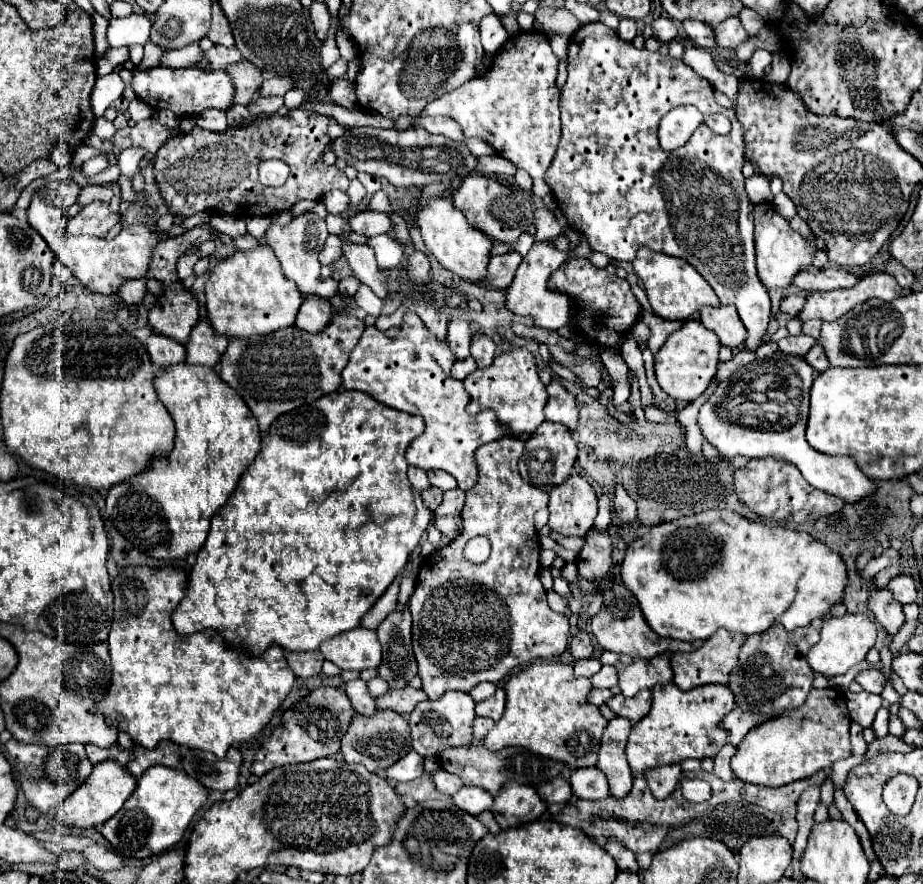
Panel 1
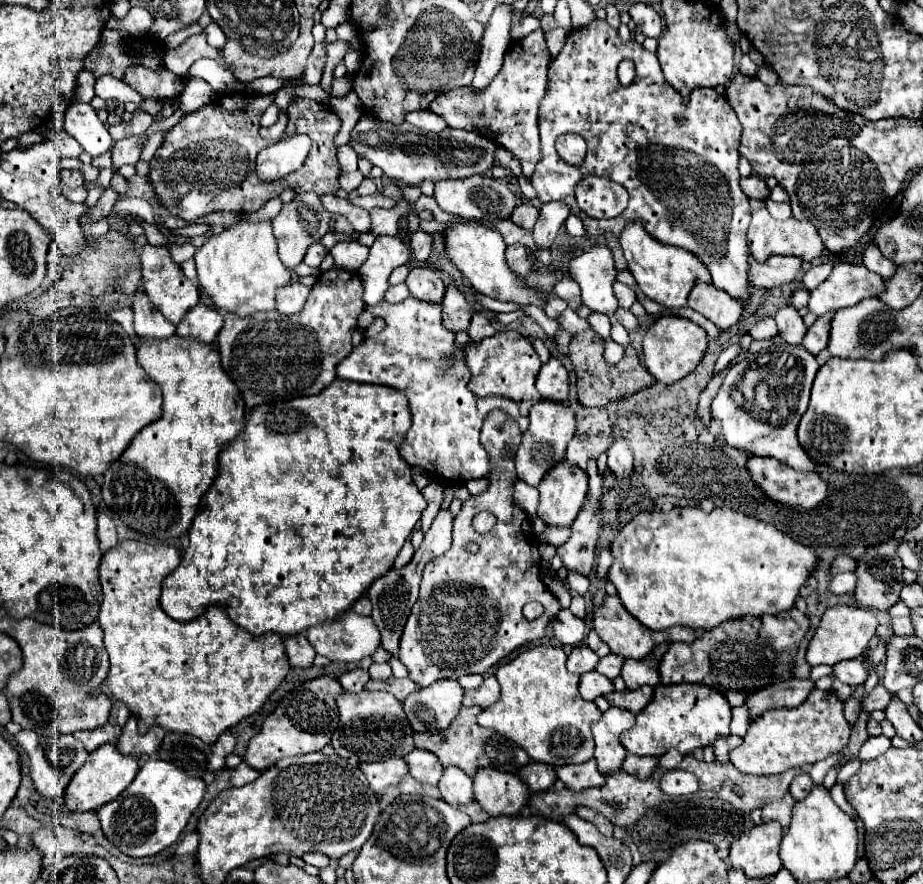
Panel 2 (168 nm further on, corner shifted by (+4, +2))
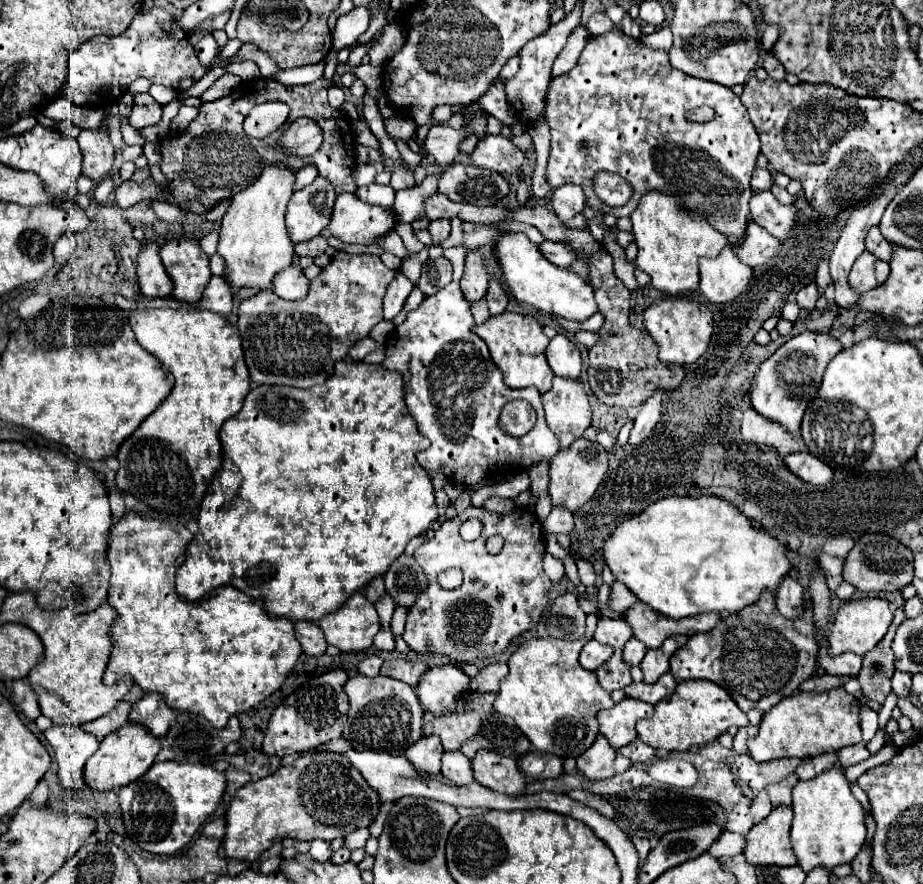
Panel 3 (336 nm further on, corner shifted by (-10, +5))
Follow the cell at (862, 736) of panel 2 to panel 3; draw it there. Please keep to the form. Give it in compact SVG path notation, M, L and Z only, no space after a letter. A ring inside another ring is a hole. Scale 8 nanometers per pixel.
M901 608L895 610L895 618L887 630L887 634L883 636L883 640L863 656L863 668L857 676L863 694L869 700L877 700L879 704L883 704L885 696L891 692L891 676L895 672L893 666L893 650L891 650L891 642L895 636L895 630L899 628L899 624L905 620L905 614Z

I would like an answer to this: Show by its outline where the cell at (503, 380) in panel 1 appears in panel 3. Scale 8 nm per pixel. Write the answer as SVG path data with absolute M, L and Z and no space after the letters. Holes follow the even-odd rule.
M503 312L503 316L493 316L487 320L487 324L475 326L473 332L485 340L495 366L503 372L505 386L509 388L535 386L541 394L545 394L551 388L553 372L545 356L549 338L543 334L543 328L535 318L513 314L513 312Z

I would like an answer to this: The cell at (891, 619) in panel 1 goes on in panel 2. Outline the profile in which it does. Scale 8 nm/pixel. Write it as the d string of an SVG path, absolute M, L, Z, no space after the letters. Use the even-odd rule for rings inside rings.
M897 541L877 543L877 545L871 545L867 549L865 557L857 559L857 569L855 569L857 585L855 585L855 591L853 591L857 603L887 611L893 603L899 601L899 591L903 587L903 581L899 579L901 573L903 573L903 563L901 563L901 559L897 555L897 547L899 547ZM875 577L879 577L879 579L875 579Z

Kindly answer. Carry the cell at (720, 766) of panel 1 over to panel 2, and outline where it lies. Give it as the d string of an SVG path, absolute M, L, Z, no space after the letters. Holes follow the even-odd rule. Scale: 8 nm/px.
M721 737L721 739L717 739L715 743L713 743L713 749L715 749L715 757L717 757L717 761L721 761L721 763L727 763L729 761L729 743L727 743L727 739L725 737Z

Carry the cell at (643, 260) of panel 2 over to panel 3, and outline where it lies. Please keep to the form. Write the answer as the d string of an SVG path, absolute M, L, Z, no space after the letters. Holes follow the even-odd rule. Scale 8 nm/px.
M649 192L639 202L637 210L631 214L633 236L639 246L635 264L651 276L651 286L669 294L679 296L699 288L699 258L715 258L727 246L723 236L715 232L703 216L695 212L683 212L675 196L663 196L659 192Z

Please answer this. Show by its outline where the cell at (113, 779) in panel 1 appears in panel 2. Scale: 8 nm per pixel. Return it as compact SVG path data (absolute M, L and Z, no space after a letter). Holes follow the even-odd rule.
M105 743L105 747L97 747L97 751L89 753L87 761L73 775L65 791L65 807L71 811L95 811L101 805L113 801L135 779L137 771L139 771L137 757L121 755L115 745Z

